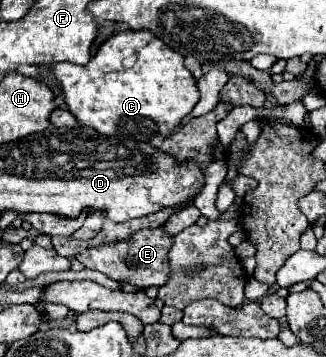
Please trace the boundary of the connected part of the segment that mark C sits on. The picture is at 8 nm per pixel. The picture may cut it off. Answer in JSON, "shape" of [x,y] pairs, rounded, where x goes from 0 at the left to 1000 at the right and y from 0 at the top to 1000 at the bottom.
{"shape":[[[451,81],[353,92],[267,182],[169,176],[156,193],[193,244],[212,311],[242,345],[340,384],[506,389],[610,283],[610,249],[586,199],[561,182],[561,154],[518,137]]]}

